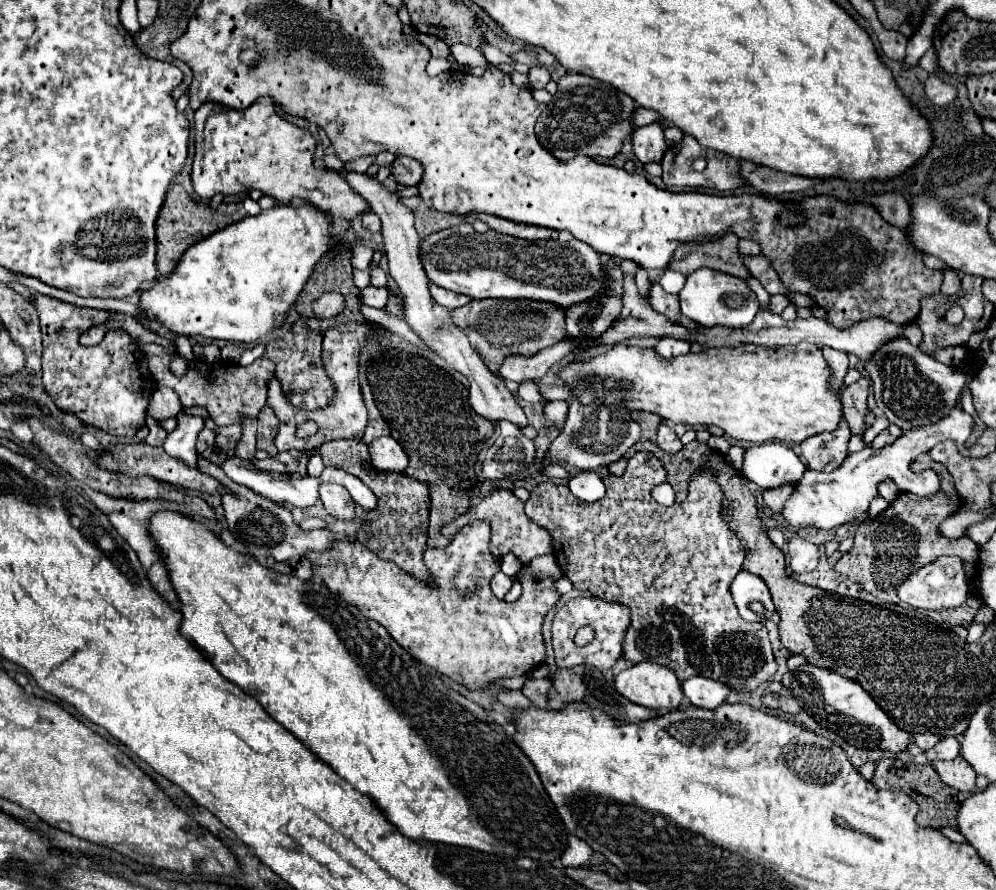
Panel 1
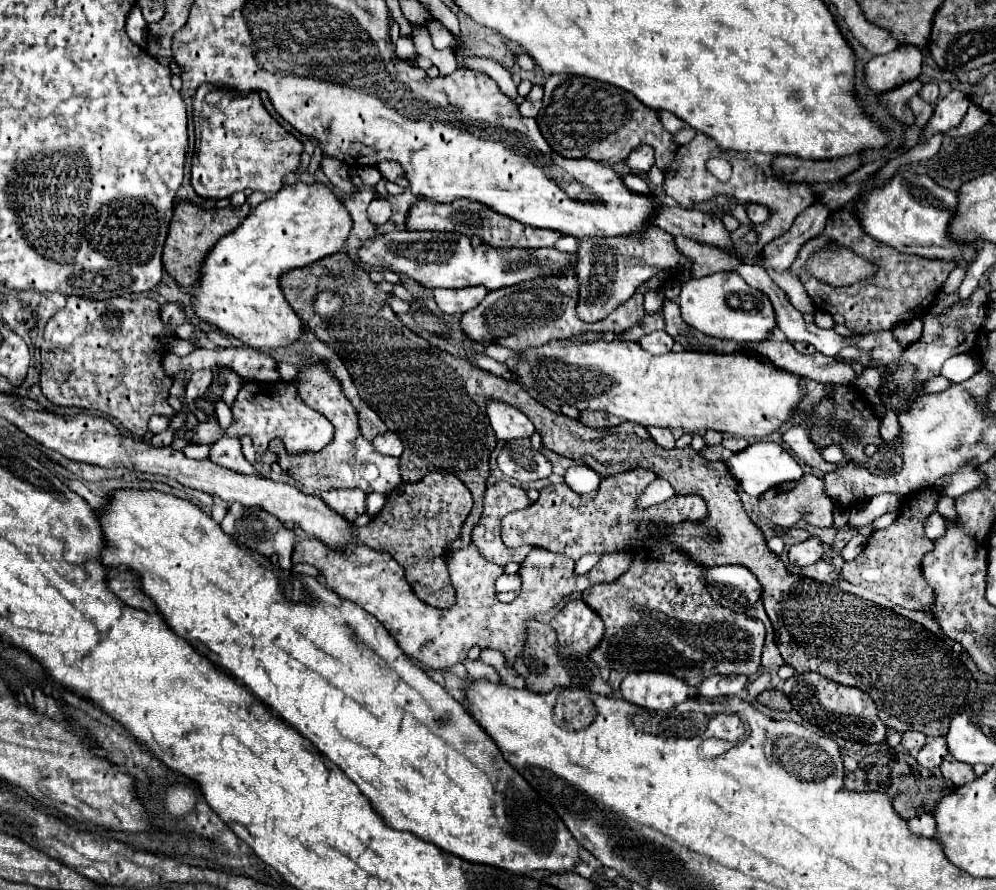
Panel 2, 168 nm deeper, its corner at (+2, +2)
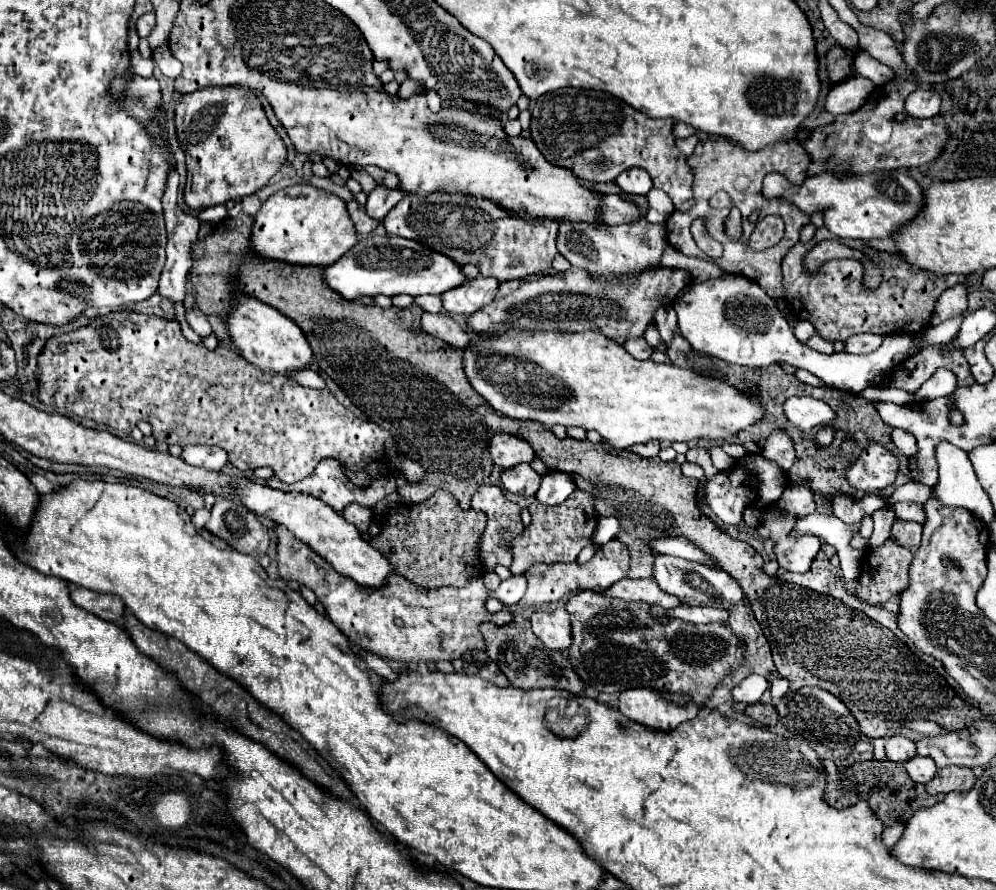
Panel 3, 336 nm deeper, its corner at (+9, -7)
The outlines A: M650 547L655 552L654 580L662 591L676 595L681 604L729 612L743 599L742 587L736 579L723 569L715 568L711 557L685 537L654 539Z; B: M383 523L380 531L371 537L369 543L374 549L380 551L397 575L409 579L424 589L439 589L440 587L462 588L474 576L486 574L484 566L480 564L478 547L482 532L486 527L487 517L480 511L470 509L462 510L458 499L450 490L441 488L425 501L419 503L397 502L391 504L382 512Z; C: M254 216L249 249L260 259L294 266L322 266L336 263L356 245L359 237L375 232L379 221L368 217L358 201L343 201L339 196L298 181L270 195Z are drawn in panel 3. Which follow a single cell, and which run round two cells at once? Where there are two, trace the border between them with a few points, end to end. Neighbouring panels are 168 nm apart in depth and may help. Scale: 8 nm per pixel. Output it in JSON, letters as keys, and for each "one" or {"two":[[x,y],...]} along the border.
{"A":{"two":[[655,554],[668,553],[713,566]]},"B":"one","C":{"two":[[345,201],[345,209],[356,229],[358,237]]}}

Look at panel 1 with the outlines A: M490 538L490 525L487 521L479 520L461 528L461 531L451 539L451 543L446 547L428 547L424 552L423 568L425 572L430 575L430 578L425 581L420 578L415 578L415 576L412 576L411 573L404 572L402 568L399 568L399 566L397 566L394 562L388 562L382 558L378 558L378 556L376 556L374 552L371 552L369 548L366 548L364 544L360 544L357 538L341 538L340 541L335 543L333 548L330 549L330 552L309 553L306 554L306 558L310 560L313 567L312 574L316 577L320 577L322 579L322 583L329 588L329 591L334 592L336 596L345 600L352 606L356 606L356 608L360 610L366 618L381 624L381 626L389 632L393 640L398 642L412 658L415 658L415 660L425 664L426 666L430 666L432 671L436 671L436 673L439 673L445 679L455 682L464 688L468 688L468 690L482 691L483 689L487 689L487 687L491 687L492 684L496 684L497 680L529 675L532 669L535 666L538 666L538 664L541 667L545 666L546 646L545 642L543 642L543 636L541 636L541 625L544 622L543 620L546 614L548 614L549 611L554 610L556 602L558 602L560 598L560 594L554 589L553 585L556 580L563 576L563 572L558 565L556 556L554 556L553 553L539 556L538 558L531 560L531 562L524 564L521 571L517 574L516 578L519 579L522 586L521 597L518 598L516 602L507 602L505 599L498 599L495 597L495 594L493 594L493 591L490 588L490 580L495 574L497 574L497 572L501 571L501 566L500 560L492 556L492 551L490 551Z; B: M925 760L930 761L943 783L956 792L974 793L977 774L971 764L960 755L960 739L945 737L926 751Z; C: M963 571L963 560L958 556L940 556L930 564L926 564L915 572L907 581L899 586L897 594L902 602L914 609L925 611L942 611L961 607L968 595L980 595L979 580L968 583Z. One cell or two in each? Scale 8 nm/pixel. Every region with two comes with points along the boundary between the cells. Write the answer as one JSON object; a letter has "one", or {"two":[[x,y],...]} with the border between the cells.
{"A":"one","B":{"two":[[959,755],[949,760],[932,759],[930,761]]},"C":"one"}

